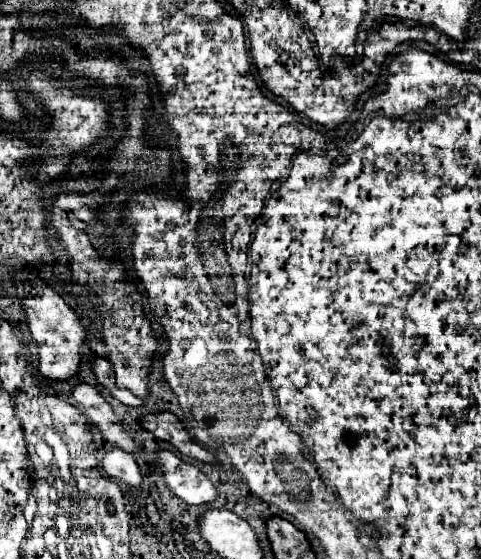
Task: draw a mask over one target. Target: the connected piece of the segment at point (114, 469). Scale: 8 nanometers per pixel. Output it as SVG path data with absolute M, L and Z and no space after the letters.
M115 448L111 452L105 452L103 456L103 462L101 462L103 470L107 476L113 476L129 486L135 486L139 488L139 484L143 482L143 474L133 458L133 454L121 450L121 448Z

